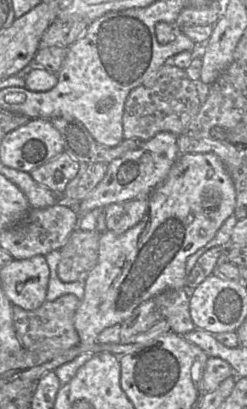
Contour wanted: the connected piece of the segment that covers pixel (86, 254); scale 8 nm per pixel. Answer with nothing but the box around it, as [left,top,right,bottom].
[58,229,103,283]

